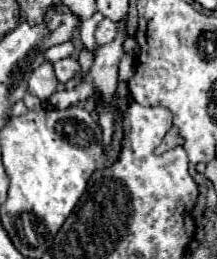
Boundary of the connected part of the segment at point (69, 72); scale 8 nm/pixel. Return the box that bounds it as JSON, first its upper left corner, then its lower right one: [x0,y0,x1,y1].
[53,57,81,83]

